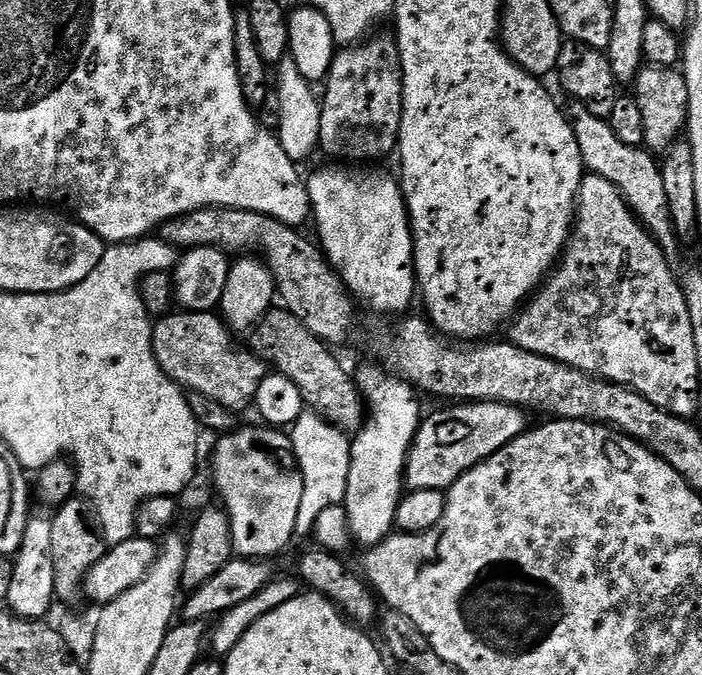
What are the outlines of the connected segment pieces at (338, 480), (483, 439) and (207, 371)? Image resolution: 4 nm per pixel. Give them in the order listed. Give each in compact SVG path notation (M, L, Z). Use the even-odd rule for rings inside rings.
M306 410L290 428L290 446L301 472L301 493L293 529L297 537L315 531L317 516L330 505L343 505L352 461L351 439L339 428Z
M456 402L444 407L442 412L432 412L420 421L420 429L408 451L408 461L404 467L404 483L413 492L418 490L447 490L458 482L474 466L489 460L498 450L502 450L514 438L518 438L529 427L525 409L502 402Z
M176 310L159 317L152 325L152 349L161 370L188 392L206 394L206 398L218 402L218 406L227 408L233 414L240 414L243 408L253 407L258 386L262 386L265 376L269 375L270 368L255 352L251 350L240 352L239 346L232 339L234 339L233 333L215 311Z

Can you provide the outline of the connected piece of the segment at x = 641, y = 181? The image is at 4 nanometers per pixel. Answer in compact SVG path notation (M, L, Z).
M569 99L566 104L566 115L574 130L574 138L578 142L578 150L582 154L585 169L598 178L606 178L622 194L630 209L642 227L653 236L656 244L664 252L670 262L676 262L680 256L682 241L676 237L674 222L670 218L670 204L666 202L666 189L662 183L662 174L657 157L647 148L626 146L626 142L618 139L618 134L610 130L607 119L590 114L582 102Z

